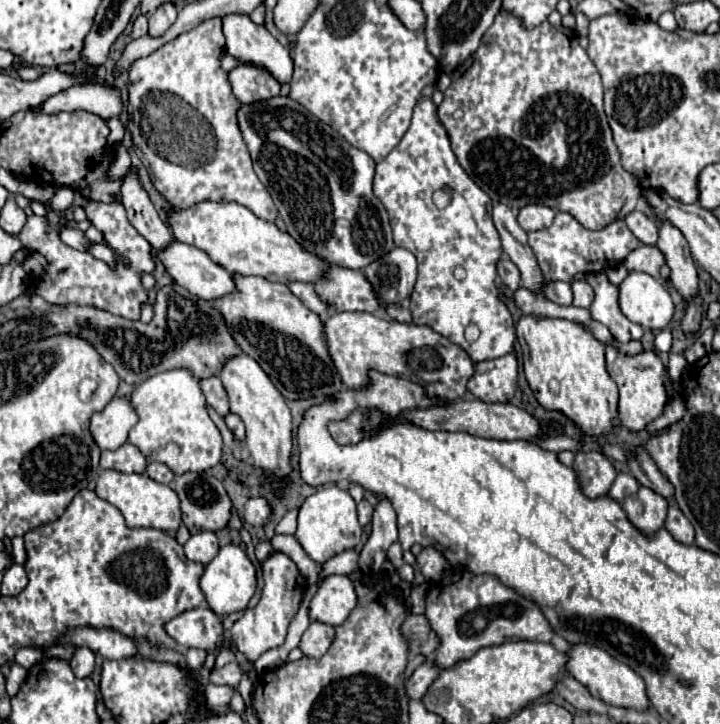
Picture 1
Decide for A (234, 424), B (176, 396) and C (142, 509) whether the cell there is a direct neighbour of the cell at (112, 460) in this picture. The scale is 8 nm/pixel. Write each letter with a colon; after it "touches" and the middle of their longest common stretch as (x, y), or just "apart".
A: apart
B: touches (138, 449)
C: touches (122, 471)

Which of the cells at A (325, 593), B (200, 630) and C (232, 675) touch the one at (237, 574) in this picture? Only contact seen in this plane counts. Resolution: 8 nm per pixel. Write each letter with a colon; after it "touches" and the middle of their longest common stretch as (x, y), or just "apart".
A: apart
B: touches (213, 611)
C: apart

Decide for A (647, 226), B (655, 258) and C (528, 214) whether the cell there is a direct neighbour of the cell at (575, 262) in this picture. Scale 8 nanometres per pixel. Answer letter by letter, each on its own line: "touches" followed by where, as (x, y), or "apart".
A: touches (630, 230)
B: touches (629, 253)
C: touches (544, 227)

